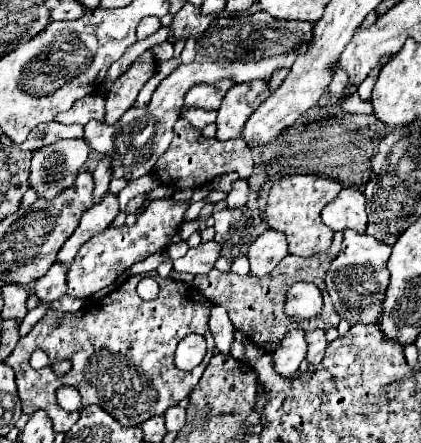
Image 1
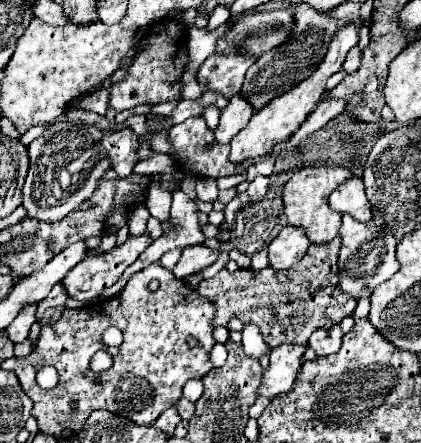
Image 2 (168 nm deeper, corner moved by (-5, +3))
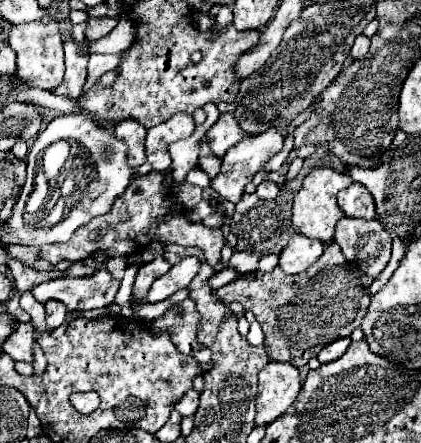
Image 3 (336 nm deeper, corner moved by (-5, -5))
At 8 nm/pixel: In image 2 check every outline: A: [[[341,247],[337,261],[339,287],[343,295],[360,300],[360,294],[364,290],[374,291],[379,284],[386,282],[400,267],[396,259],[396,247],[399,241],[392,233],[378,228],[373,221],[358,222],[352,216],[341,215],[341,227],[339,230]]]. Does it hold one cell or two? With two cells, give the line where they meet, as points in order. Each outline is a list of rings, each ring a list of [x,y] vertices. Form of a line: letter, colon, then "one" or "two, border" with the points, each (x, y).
A: one

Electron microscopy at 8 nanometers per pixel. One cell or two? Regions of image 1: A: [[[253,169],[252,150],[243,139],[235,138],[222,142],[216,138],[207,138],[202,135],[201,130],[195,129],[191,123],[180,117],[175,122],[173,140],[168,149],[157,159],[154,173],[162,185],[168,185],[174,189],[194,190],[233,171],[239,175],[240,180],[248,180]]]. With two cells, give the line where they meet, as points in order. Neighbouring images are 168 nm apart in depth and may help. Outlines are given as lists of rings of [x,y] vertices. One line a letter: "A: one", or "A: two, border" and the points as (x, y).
A: one

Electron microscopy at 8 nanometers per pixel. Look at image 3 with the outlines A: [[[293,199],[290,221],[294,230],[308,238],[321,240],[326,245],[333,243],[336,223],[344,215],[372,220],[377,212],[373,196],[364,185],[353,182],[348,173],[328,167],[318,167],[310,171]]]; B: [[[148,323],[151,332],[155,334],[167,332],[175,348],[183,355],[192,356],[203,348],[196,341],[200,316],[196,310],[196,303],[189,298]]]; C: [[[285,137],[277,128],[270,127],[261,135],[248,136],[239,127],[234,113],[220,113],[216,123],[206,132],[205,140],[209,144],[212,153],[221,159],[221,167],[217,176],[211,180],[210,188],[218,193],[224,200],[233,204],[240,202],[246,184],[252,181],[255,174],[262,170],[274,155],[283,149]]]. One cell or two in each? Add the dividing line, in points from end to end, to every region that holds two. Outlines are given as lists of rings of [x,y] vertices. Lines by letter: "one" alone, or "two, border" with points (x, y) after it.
A: two, border (353, 182), (336, 195), (337, 203), (345, 214)
B: one
C: two, border (247, 136), (242, 137), (221, 158)

